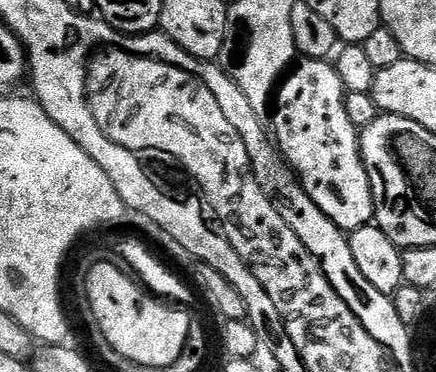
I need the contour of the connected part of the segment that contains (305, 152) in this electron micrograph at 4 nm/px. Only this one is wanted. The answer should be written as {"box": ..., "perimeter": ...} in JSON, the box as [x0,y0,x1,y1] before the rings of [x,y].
{"box":[273,58,375,232],"perimeter":[[[308,58],[300,61],[282,79],[273,98],[273,114],[275,110],[273,141],[287,165],[294,170],[295,177],[302,184],[303,191],[311,197],[313,204],[317,204],[317,208],[321,208],[321,212],[325,212],[325,216],[329,216],[329,220],[333,220],[333,224],[340,230],[350,232],[362,226],[372,225],[375,201],[373,188],[369,184],[369,172],[365,168],[359,147],[361,130],[349,118],[347,89],[343,87],[338,65],[330,66],[331,64],[330,61],[321,58]]]}

